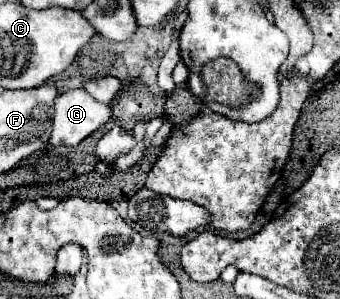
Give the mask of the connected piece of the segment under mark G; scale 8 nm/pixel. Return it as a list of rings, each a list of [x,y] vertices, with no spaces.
[[[68,90],[68,92],[60,94],[54,102],[54,118],[52,118],[54,130],[50,136],[50,144],[52,146],[58,146],[58,144],[76,146],[78,142],[88,138],[92,132],[106,126],[110,122],[110,118],[112,118],[112,108],[108,104],[94,100],[86,90]]]

